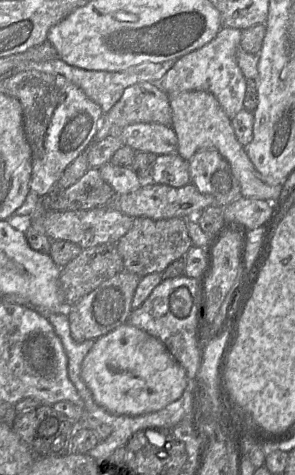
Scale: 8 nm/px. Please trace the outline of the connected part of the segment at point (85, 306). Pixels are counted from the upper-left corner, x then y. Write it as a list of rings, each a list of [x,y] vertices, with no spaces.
[[[122,271],[102,282],[78,302],[69,307],[68,319],[72,338],[77,342],[98,339],[120,325],[127,323],[132,308],[132,299],[141,276]]]

